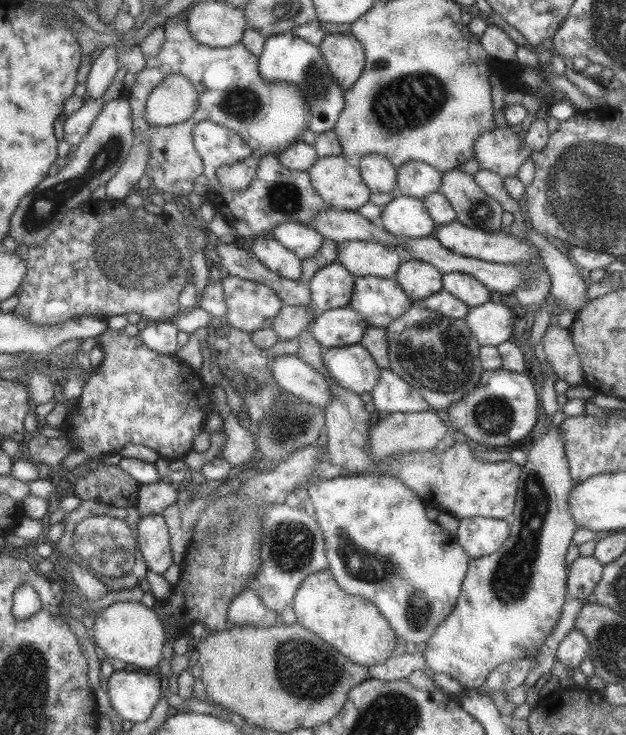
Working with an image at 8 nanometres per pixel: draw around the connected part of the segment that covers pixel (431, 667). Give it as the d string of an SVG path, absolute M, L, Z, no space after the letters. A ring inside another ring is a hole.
M548 423L543 437L533 442L528 450L520 470L516 499L509 519L509 536L495 553L470 560L453 611L437 625L424 649L429 673L448 674L467 689L483 688L489 672L501 664L519 658L532 659L557 624L568 598L565 554L577 526L568 507L568 498L574 486L558 427Z

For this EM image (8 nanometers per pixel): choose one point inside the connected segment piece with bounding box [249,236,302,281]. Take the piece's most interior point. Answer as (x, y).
(269, 252)

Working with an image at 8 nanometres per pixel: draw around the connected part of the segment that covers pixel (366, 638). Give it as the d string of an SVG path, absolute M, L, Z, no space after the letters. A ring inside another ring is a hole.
M325 569L303 579L293 596L291 610L297 624L314 632L339 654L349 658L349 662L359 666L369 667L386 662L399 642L387 620L373 604L343 593Z

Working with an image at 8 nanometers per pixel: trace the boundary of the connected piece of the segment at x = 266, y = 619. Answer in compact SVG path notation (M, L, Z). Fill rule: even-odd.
M243 590L229 604L226 621L229 627L251 626L265 628L273 626L279 615L267 611L267 607L251 590Z

